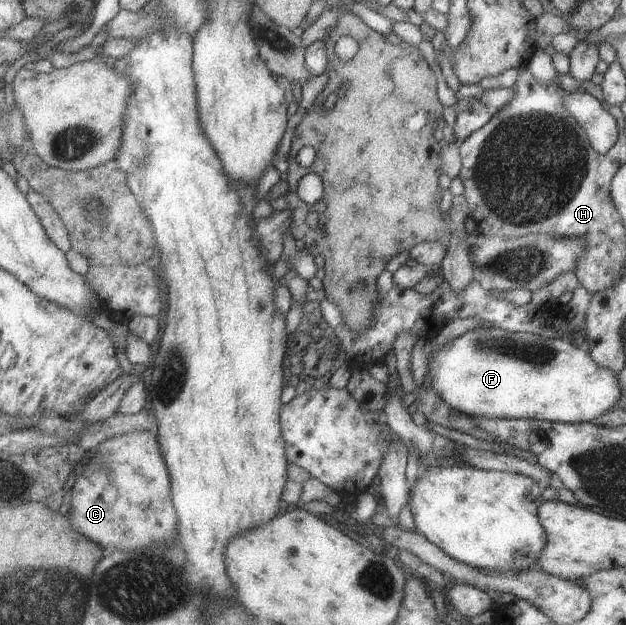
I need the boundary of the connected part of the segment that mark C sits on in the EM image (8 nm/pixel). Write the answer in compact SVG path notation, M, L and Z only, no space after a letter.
M141 430L105 439L97 445L88 464L81 467L81 473L75 477L71 507L67 512L69 525L77 533L99 547L125 551L149 545L169 545L177 539L177 517L168 501L170 479L155 433Z

